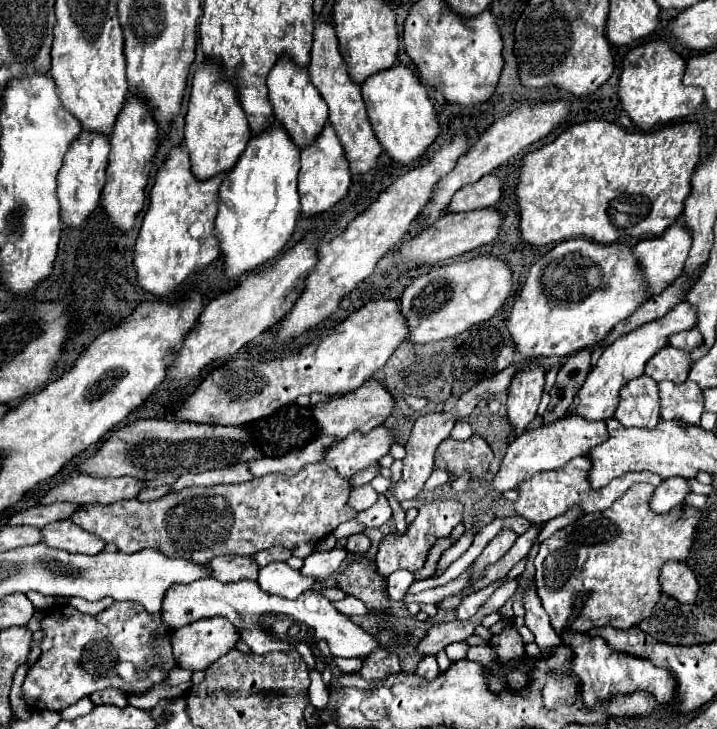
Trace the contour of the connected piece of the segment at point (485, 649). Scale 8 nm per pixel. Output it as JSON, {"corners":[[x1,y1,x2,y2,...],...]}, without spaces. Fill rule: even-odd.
{"corners":[[471,646,467,658,485,664,485,670,491,670,491,666,497,664,497,652,491,646]]}

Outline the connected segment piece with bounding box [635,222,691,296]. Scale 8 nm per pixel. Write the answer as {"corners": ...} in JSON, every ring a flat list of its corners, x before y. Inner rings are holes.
{"corners":[[675,222,657,238,641,240,635,246,635,254,649,282,649,294,659,294,673,280,681,276,685,258,689,256,689,230,683,222]]}

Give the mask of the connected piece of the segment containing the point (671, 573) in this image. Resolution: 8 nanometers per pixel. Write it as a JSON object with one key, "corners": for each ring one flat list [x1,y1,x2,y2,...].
{"corners":[[667,562,661,570,663,592,681,604,695,604,699,584,693,570,683,562]]}

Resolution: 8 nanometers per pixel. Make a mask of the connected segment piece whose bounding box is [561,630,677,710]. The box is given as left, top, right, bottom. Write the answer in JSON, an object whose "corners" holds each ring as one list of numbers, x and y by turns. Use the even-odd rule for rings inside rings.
{"corners":[[565,630,561,634,563,644,573,650,573,674,577,676,581,684,581,698,587,710,595,708,601,702,607,702,613,694,629,694,629,692,649,692,657,700,657,704,673,704,675,700,675,678,665,668,653,666,649,660,643,660,639,656,631,656,625,652,613,652,613,648,607,646,603,638,593,638,587,634,573,634,571,630]]}

